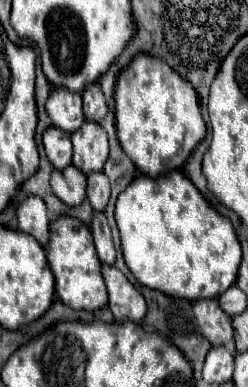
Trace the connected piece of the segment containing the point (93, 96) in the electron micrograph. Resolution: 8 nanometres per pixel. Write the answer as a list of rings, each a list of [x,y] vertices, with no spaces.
[[[92,84],[88,86],[84,92],[82,92],[82,98],[84,98],[84,114],[86,114],[86,120],[102,120],[108,112],[108,106],[104,102],[104,94],[100,90],[98,84]]]

